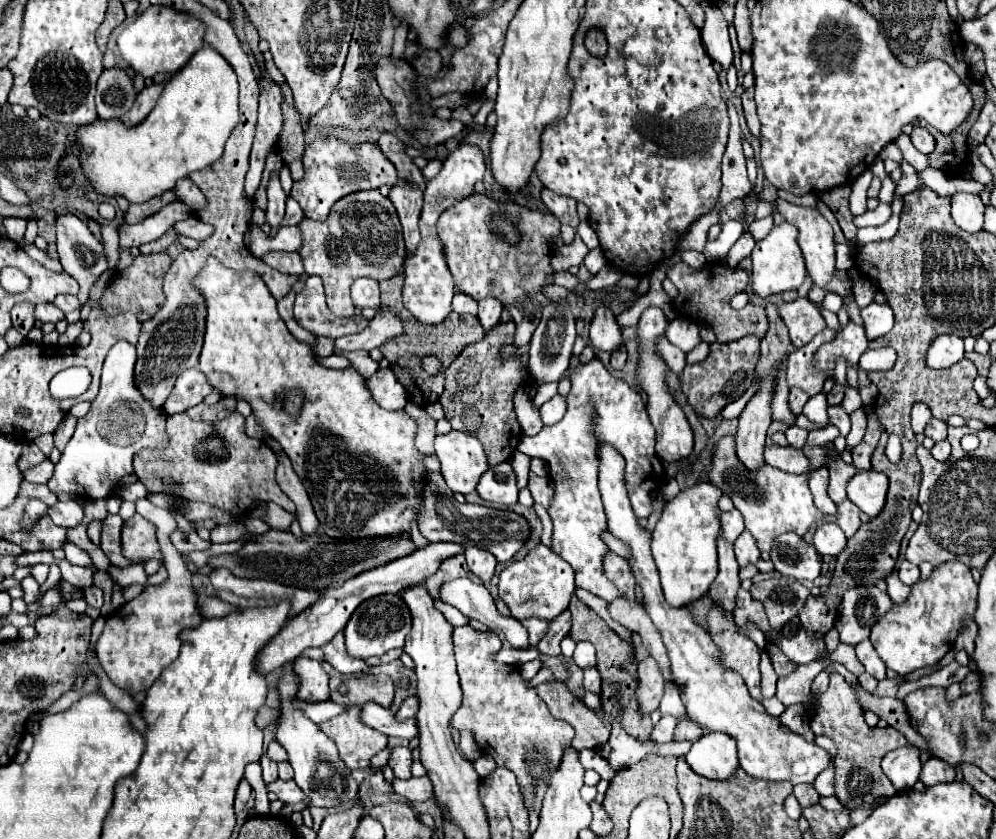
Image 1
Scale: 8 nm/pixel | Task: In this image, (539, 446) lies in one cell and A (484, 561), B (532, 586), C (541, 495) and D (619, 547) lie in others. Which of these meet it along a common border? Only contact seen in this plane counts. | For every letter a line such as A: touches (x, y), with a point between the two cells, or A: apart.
A: apart
B: touches (568, 564)
C: touches (553, 490)
D: touches (603, 540)

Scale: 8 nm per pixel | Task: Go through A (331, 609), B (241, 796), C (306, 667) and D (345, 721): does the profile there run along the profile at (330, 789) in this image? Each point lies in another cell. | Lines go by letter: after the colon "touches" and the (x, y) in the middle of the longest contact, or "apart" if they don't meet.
A: touches (285, 664)
B: apart
C: touches (298, 678)
D: touches (336, 747)

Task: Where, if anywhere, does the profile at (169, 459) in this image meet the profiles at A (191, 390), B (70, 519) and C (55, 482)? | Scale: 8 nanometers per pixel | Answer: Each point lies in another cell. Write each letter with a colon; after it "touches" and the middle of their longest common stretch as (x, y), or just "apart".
A: touches (178, 412)
B: apart
C: touches (153, 448)

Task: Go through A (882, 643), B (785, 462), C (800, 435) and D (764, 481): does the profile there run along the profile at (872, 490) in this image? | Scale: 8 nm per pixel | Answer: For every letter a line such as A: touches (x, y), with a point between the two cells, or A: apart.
A: apart
B: apart
C: apart
D: apart

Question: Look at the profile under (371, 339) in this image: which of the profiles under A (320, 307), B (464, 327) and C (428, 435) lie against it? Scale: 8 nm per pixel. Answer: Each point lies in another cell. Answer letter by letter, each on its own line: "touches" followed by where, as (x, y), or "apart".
A: touches (352, 333)
B: touches (398, 318)
C: apart

